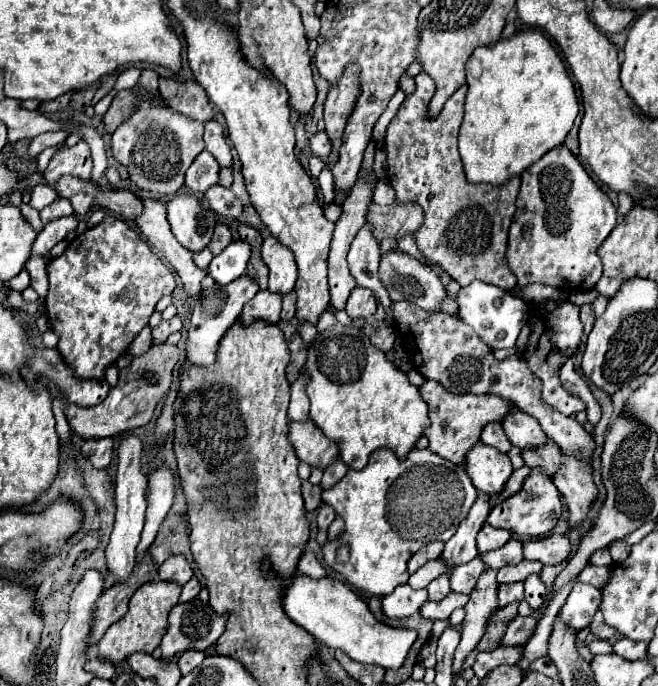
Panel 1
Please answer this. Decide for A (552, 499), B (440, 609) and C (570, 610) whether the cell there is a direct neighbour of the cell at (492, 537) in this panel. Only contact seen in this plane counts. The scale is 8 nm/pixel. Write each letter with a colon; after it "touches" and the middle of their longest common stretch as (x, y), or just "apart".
A: touches (496, 527)
B: apart
C: apart

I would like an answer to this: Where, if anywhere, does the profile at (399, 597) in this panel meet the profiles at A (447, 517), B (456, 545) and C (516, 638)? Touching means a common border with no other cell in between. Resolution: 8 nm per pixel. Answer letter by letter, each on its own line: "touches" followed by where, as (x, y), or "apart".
A: touches (394, 589)
B: apart
C: apart

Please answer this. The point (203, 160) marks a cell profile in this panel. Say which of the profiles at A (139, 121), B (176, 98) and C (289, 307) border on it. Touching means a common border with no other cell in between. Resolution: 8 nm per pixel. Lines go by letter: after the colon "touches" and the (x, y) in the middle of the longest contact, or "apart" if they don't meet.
A: touches (189, 167)
B: apart
C: apart

